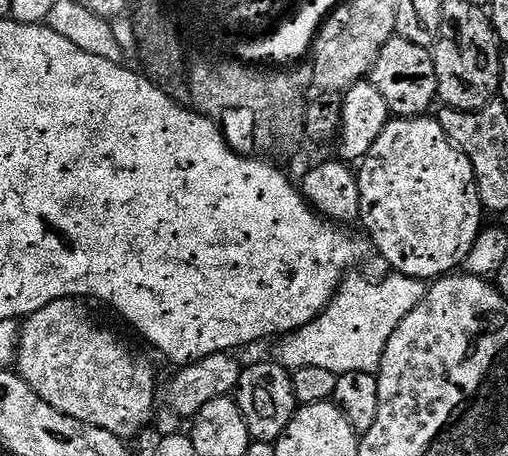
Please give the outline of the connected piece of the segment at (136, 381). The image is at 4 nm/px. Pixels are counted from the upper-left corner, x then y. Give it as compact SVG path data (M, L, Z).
M62 298L22 323L17 373L41 400L45 400L45 404L53 404L57 412L65 412L65 416L73 416L73 420L105 428L105 432L113 432L113 436L131 440L134 434L146 428L155 410L155 370L145 359L138 358L117 335L110 334L103 326L95 326L83 306L86 305L82 301Z

